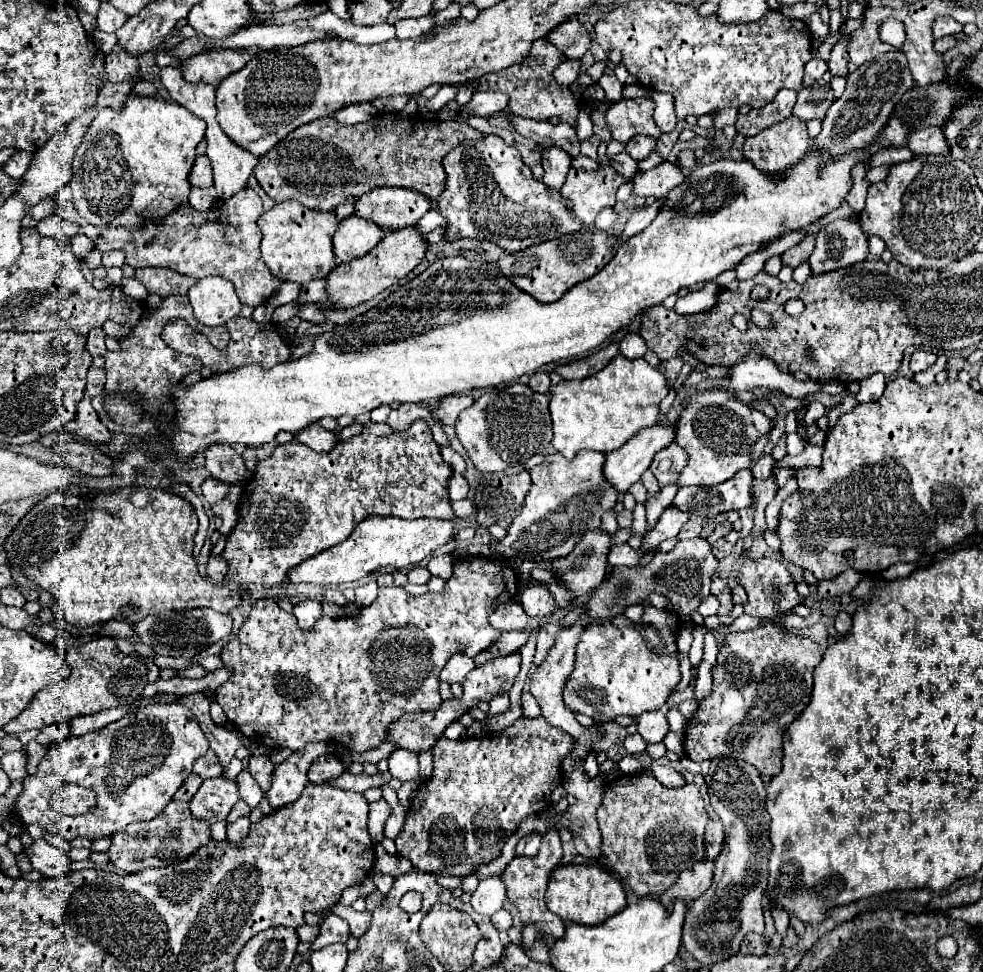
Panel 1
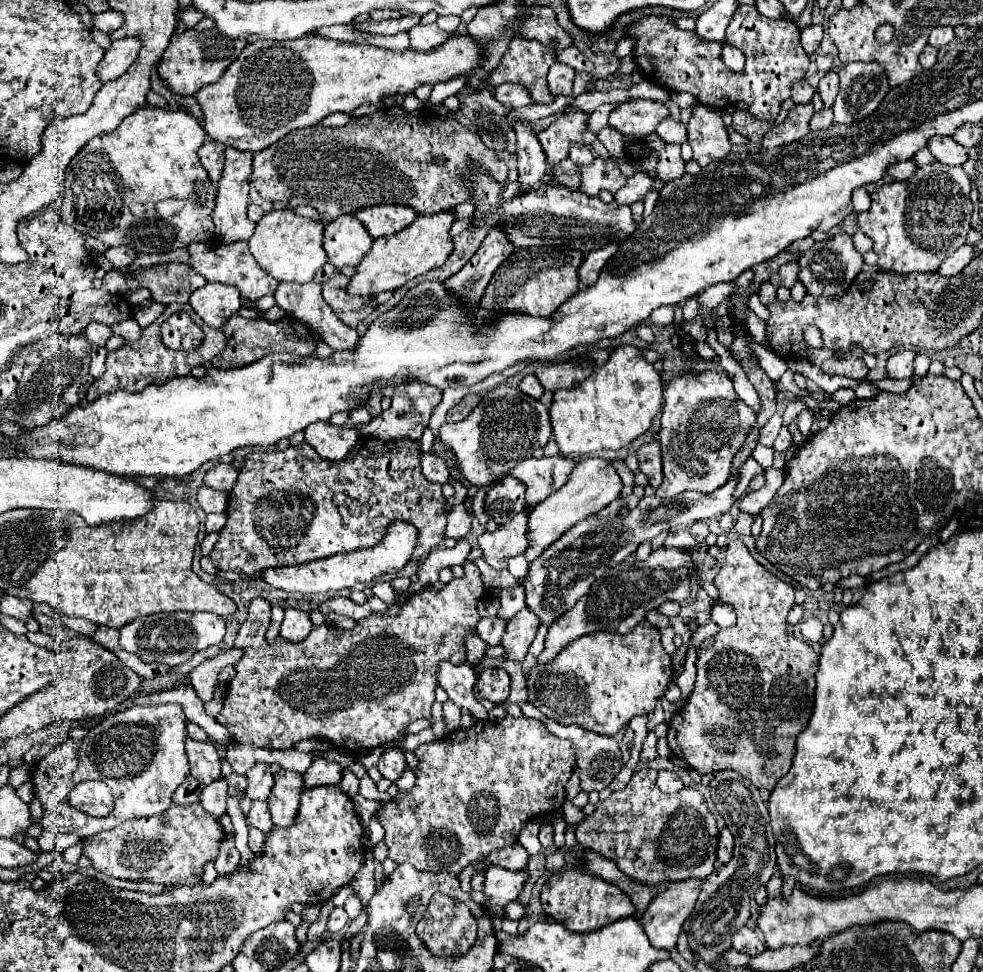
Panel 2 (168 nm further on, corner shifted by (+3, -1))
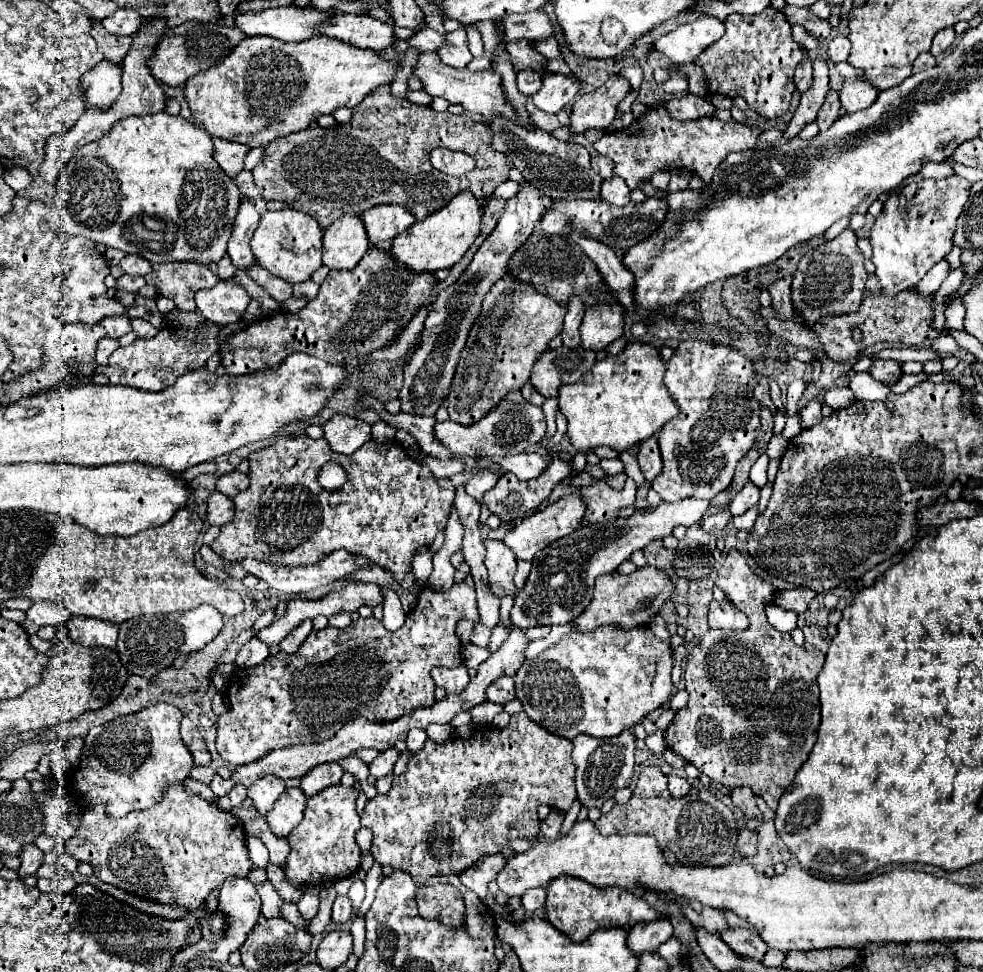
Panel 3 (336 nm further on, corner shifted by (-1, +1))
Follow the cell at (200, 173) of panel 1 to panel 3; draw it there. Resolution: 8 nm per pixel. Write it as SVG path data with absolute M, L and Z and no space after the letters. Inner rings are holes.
M213 138L215 144L215 160L219 166L223 166L223 170L227 172L227 176L235 178L241 170L243 170L243 162L245 162L245 154L251 150L247 144L239 144L239 142L229 142L223 138Z

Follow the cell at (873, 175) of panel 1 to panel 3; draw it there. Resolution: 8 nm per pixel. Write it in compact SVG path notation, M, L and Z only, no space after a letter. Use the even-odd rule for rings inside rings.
M939 162L939 164L929 164L929 166L923 166L923 172L921 176L923 178L947 178L947 176L953 176L953 168L945 162Z

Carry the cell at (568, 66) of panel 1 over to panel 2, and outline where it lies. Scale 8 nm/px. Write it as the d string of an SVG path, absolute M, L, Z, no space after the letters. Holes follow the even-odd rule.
M555 62L555 66L551 66L549 70L549 90L555 96L571 96L573 94L573 78L575 78L575 70L567 64Z

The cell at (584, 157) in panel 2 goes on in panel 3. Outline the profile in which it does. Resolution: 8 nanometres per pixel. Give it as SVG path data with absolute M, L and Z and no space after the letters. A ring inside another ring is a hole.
M605 156L591 158L591 168L601 176L601 178L611 178L613 176L613 162Z

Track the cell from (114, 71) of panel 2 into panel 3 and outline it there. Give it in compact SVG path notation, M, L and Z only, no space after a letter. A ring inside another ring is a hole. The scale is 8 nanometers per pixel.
M99 62L93 70L81 78L83 100L87 108L107 110L121 94L121 66L111 62Z

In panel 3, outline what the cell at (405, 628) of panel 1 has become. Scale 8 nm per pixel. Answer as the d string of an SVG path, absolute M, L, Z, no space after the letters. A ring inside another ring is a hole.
M467 576L461 584L455 584L449 592L433 592L431 588L425 588L419 598L417 598L417 604L415 608L407 614L407 620L405 624L397 630L397 632L389 632L383 628L383 624L379 620L375 620L373 616L371 618L359 618L357 624L351 624L343 630L339 628L323 628L323 630L313 630L307 640L303 642L303 646L299 648L299 652L295 656L287 656L283 652L275 654L275 656L269 656L263 664L259 666L253 666L253 668L239 668L231 674L231 684L227 688L227 696L229 696L229 710L225 714L221 714L217 718L217 752L219 756L227 762L227 764L233 764L233 766L243 766L243 764L251 764L259 758L263 758L265 754L269 754L271 750L277 750L277 748L285 748L285 746L295 746L295 744L315 744L315 742L325 742L329 740L331 736L335 736L335 732L351 718L355 716L363 716L367 720L395 720L399 716L405 716L407 712L413 712L415 708L425 708L425 706L431 706L435 702L433 698L433 690L435 690L435 684L429 676L431 668L433 666L459 666L461 664L461 640L457 638L455 634L455 624L459 620L479 620L479 612L475 608L475 586L471 584L471 576Z

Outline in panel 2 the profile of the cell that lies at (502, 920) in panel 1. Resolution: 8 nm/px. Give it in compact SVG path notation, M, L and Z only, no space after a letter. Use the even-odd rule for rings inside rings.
M511 902L503 908L503 918L509 918L509 920L521 920L525 908L519 904L519 902Z

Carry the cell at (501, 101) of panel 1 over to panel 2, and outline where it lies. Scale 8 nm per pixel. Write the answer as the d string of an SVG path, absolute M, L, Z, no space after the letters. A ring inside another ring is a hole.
M499 84L499 86L495 86L493 98L501 106L505 106L509 110L531 104L531 98L527 98L527 90L523 90L523 86L515 86L515 84Z

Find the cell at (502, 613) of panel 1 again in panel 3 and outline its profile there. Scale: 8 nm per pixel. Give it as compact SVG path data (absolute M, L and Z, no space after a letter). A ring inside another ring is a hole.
M477 622L469 640L471 640L471 644L485 648L485 646L487 646L487 642L489 642L489 636L491 636L491 630L489 630L487 626L483 626L483 624L479 624L479 622Z

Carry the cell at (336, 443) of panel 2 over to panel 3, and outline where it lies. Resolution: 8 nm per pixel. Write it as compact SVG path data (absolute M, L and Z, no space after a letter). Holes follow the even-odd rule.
M335 414L329 422L323 424L325 438L331 444L331 450L339 454L353 454L367 440L371 440L371 426L353 416Z

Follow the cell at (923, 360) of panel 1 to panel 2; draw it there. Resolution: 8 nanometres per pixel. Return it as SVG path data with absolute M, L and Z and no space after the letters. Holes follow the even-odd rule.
M903 350L893 354L887 360L887 374L889 378L911 378L913 376L913 360L917 352L913 350Z

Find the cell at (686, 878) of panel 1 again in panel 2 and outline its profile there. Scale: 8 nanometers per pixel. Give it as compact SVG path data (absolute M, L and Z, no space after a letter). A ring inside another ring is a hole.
M695 878L671 882L665 884L663 890L651 900L649 908L641 916L641 922L655 948L675 948L681 926L695 908L701 884L703 882Z

